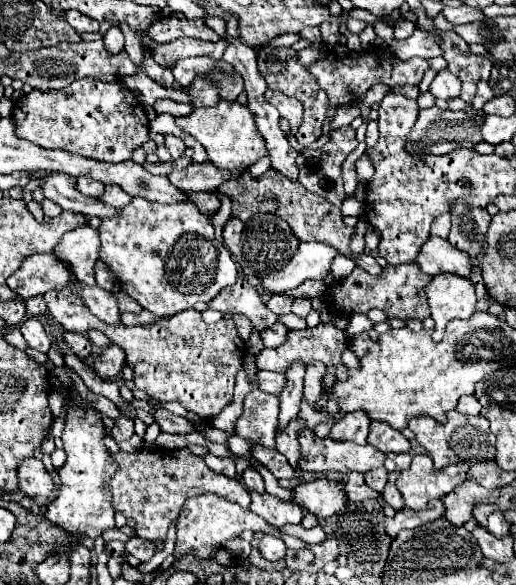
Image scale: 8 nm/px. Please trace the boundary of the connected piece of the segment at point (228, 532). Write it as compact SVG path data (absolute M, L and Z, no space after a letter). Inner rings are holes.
M204 493L204 495L196 495L196 497L190 497L182 509L180 509L180 515L176 519L176 547L174 547L174 555L176 559L182 559L184 555L192 553L194 557L198 557L200 561L204 559L210 559L216 555L218 547L224 547L226 541L238 537L242 531L260 531L260 533L270 533L274 537L280 537L286 547L290 549L298 549L298 547L310 547L308 543L296 539L296 537L290 537L290 535L282 535L276 527L272 527L270 523L266 523L262 517L258 517L256 513L252 513L250 509L240 507L237 503L232 503L218 495L213 493Z

